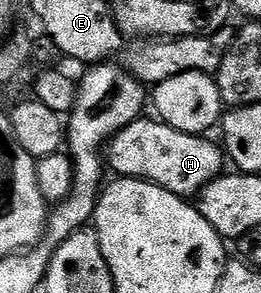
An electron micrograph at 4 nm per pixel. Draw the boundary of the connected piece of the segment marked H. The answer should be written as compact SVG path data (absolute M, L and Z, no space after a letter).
M160 119L145 120L133 121L108 142L107 165L114 169L117 177L138 177L189 199L200 194L207 183L222 176L227 158L218 142L216 145L208 141L210 138L205 135L175 131Z

